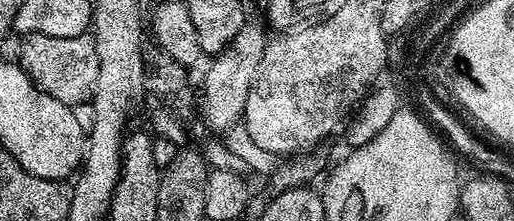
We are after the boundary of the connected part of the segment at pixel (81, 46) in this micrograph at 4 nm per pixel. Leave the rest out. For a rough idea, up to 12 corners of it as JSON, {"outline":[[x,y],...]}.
{"outline":[[91,34],[25,35],[20,68],[50,97],[87,104],[98,81]]}

